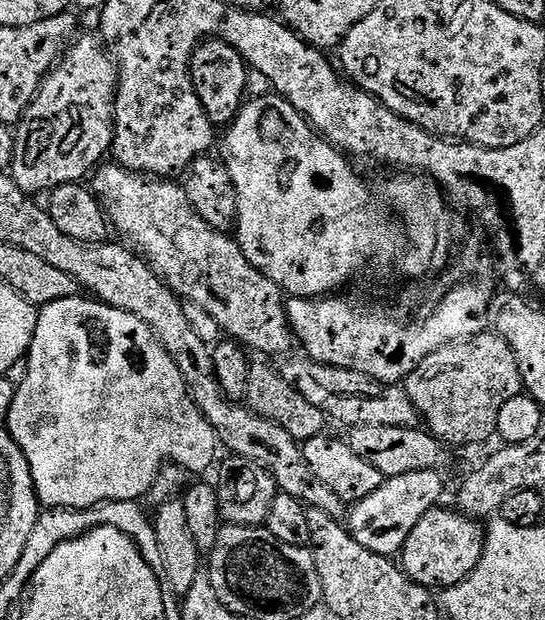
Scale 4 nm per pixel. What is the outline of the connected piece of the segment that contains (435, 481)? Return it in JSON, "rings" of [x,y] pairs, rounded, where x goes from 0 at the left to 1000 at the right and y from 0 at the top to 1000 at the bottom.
{"rings":[[[754,760],[752,765],[710,769],[694,790],[640,821],[635,832],[639,858],[661,881],[683,892],[714,900],[736,892],[767,839],[809,808],[815,790],[811,769],[800,760]]]}

